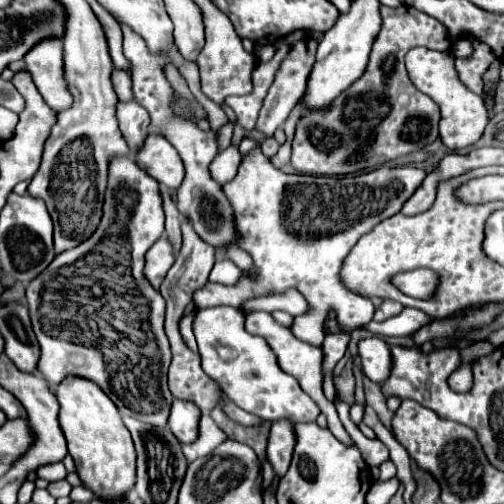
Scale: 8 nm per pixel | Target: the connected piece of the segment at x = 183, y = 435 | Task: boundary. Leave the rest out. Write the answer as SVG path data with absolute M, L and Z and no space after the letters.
M175 399L169 415L169 429L173 435L185 445L197 439L197 423L199 423L199 409L193 403L185 403Z

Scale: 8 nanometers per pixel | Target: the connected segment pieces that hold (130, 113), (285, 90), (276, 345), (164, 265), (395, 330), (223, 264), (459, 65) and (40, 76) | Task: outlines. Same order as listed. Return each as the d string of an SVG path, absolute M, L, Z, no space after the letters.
M119 101L117 121L131 153L135 153L147 135L147 127L149 127L147 111L137 101Z
M313 39L299 41L291 47L287 59L281 63L277 77L275 77L275 83L271 85L271 89L269 89L265 101L263 101L263 107L261 107L261 113L259 113L259 119L257 119L257 127L255 127L257 131L265 133L265 137L271 137L275 133L275 129L287 119L289 111L295 107L299 97L303 95L303 91L307 87L307 77L311 73L313 63L315 63L315 49L317 49L317 41L313 41Z
M247 313L245 329L247 329L249 333L253 333L253 335L263 337L263 339L269 343L269 347L271 347L271 349L273 349L273 353L277 355L279 367L281 367L285 373L293 375L293 377L299 381L299 385L301 385L301 389L303 389L305 393L313 395L313 399L315 399L315 403L319 405L321 413L325 413L325 417L327 417L327 421L329 421L329 431L331 431L339 441L343 441L343 443L347 443L347 445L349 445L349 443L351 443L351 439L349 439L347 431L343 429L343 423L339 421L337 409L335 409L333 401L325 399L323 389L321 389L321 383L323 383L323 373L321 373L323 353L321 353L321 349L319 349L319 347L313 347L313 345L309 345L309 343L299 341L299 339L297 339L297 337L295 337L287 327L283 327L283 325L275 323L275 321L273 321L273 317L271 317L269 313Z
M163 235L163 237L147 251L147 255L145 255L145 269L143 269L143 273L145 273L147 281L153 285L153 289L159 289L159 285L161 285L165 273L169 271L169 267L173 265L173 261L175 261L173 249L171 249L167 237Z
M403 309L399 315L395 315L393 319L387 321L371 321L369 325L365 325L365 329L377 333L377 335L385 335L385 337L403 337L403 335L411 335L415 333L419 327L431 323L433 319L429 319L429 315L425 315L423 311L417 309Z
M217 259L215 267L213 267L211 275L209 275L209 281L211 283L233 285L233 283L237 283L239 275L241 275L241 269L233 261L229 261L229 259Z
M473 41L473 55L455 59L455 69L461 83L479 96L483 94L483 73L496 60L491 48L481 41Z
M49 37L31 47L25 55L27 71L51 109L67 109L71 95L63 81L63 43L59 37Z

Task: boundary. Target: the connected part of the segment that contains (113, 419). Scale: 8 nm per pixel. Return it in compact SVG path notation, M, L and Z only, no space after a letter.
M65 377L57 389L55 389L57 401L61 405L59 409L59 423L63 429L63 435L67 439L67 447L69 447L69 455L75 461L77 467L77 475L81 477L83 485L89 487L97 497L101 499L117 499L125 493L129 493L135 485L135 447L133 447L133 439L127 431L127 427L121 421L121 415L117 411L117 405L109 399L109 395L105 391L101 391L101 387L97 387L97 383L89 381L89 379L81 379L81 377Z

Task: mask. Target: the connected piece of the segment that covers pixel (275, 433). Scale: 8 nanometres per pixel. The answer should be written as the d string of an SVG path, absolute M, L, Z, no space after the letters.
M287 419L275 421L271 425L271 433L269 433L267 461L271 463L277 477L285 475L285 471L289 469L289 463L291 463L291 457L293 457L293 447L295 447L293 423L287 421Z

